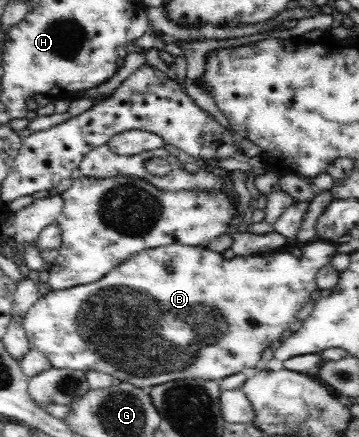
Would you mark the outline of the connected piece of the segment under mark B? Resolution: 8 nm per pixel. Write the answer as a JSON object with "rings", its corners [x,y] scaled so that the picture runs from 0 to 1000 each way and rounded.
{"rings":[[[883,547],[877,554],[838,565],[844,577],[838,593],[816,588],[802,572],[744,584],[660,586],[643,595],[627,593],[621,584],[599,574],[582,574],[577,568],[560,565],[476,561],[426,568],[421,574],[393,574],[393,579],[351,593],[270,645],[203,654],[164,666],[136,666],[131,673],[117,675],[97,689],[97,698],[89,698],[86,707],[75,712],[61,739],[64,751],[75,762],[84,794],[125,812],[153,844],[187,842],[234,851],[298,854],[315,860],[323,874],[343,872],[407,892],[421,883],[462,872],[487,872],[487,867],[515,867],[515,863],[613,870],[674,844],[727,835],[727,805],[769,778],[780,780],[783,762],[794,753],[805,753],[805,741],[825,732],[827,714],[861,689],[861,675],[883,661],[883,625],[900,611],[908,611],[933,584],[942,584],[942,565],[944,561],[936,556]]]}

